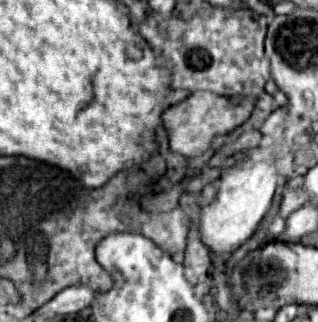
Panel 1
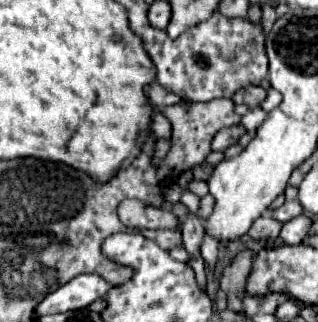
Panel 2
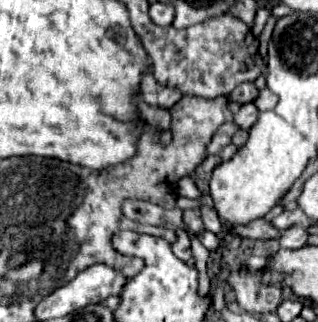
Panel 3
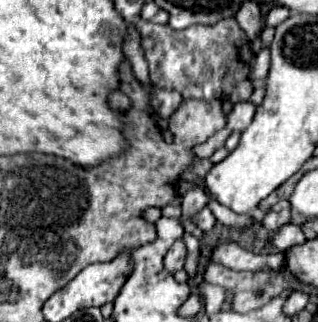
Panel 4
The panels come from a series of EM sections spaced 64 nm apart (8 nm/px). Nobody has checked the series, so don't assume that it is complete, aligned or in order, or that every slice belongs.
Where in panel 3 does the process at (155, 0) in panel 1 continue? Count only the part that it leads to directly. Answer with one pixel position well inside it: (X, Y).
(162, 13)

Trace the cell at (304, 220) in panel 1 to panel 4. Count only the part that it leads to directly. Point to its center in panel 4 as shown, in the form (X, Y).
(292, 235)

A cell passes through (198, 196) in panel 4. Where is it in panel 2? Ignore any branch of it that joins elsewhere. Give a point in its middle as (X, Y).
(193, 233)

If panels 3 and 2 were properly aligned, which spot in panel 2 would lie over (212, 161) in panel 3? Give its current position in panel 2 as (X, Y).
(210, 158)

